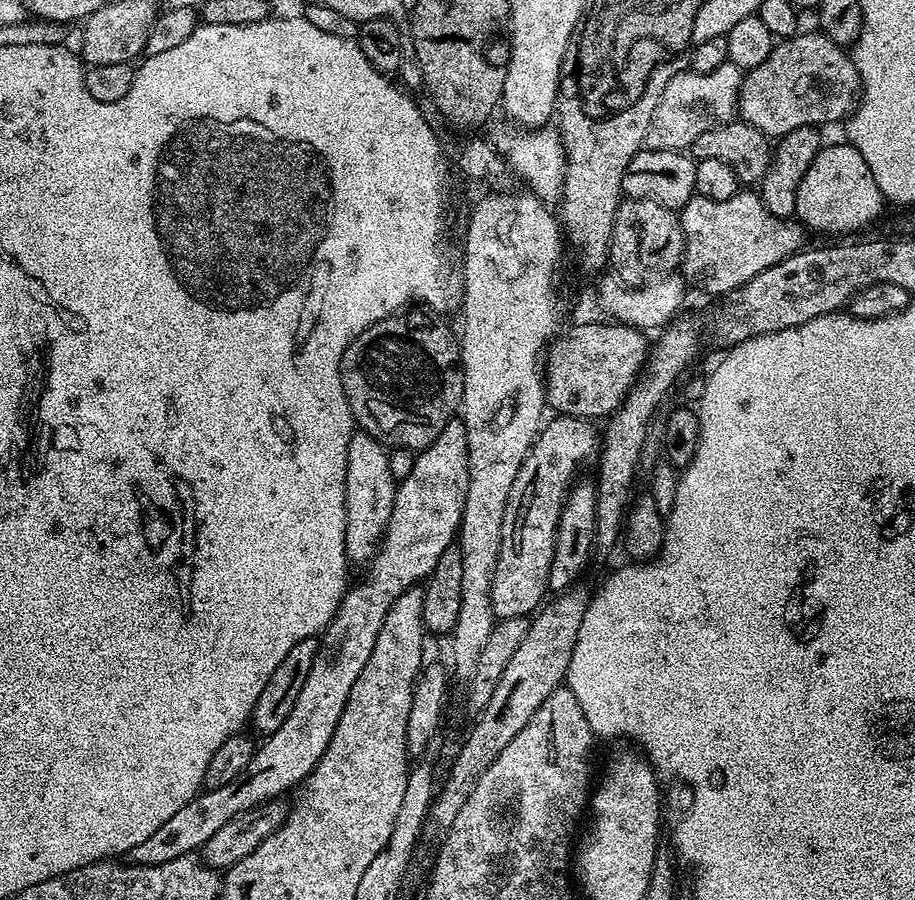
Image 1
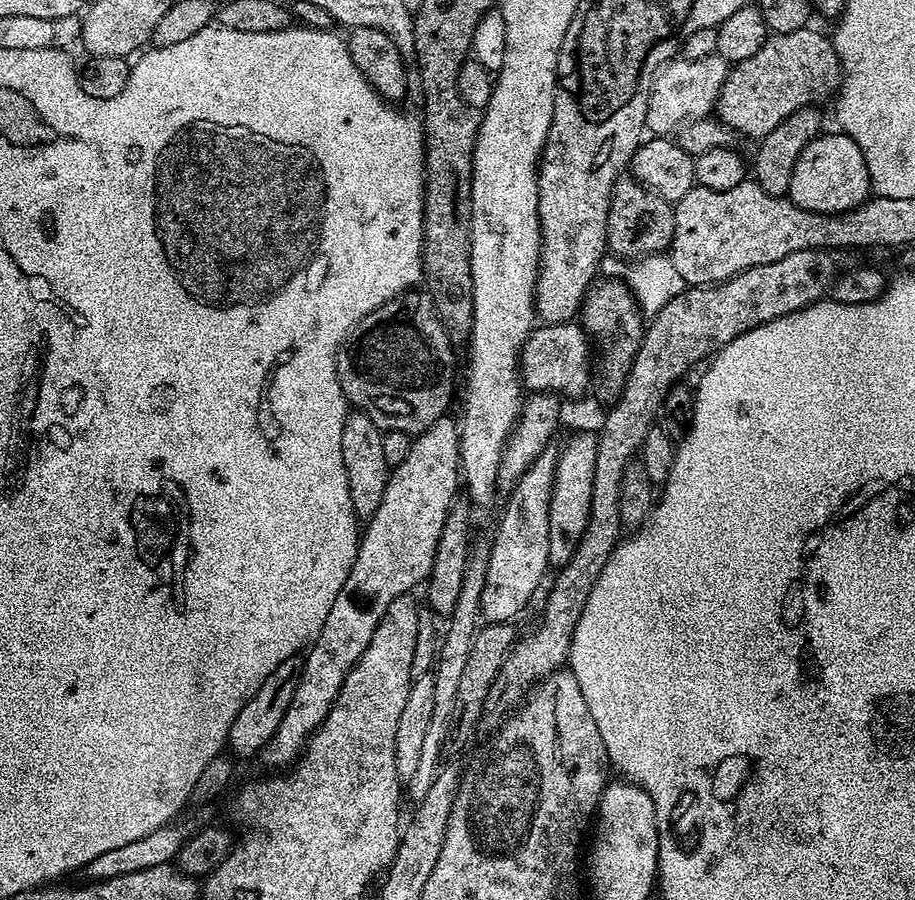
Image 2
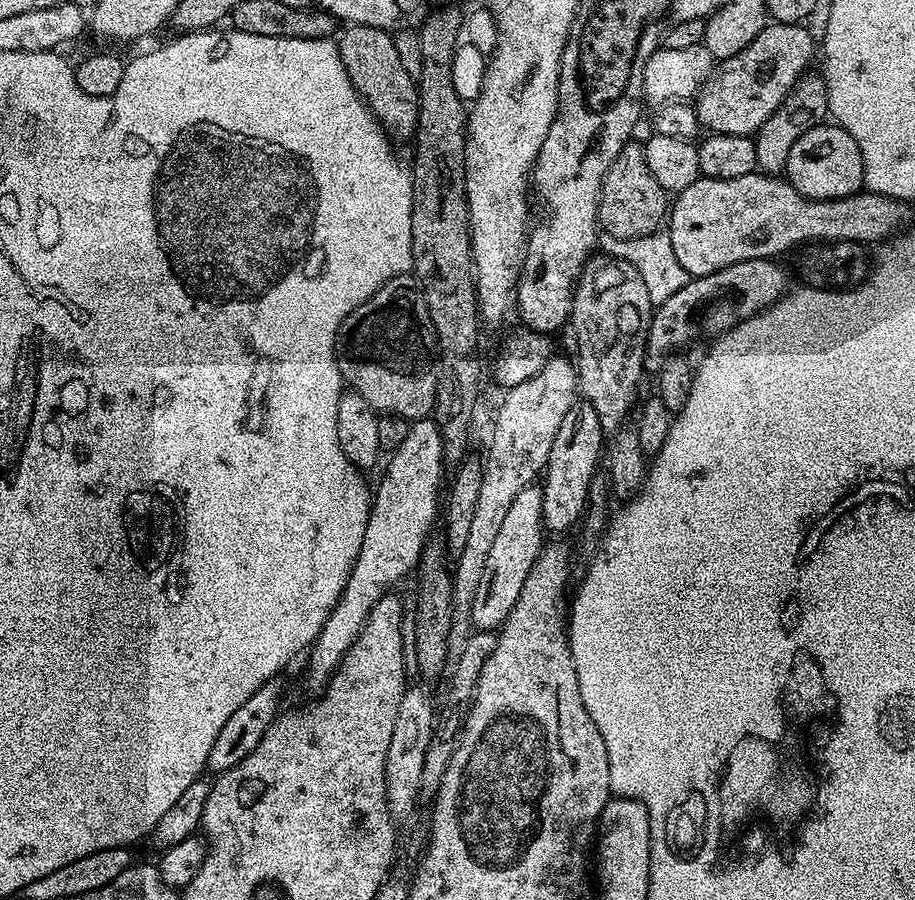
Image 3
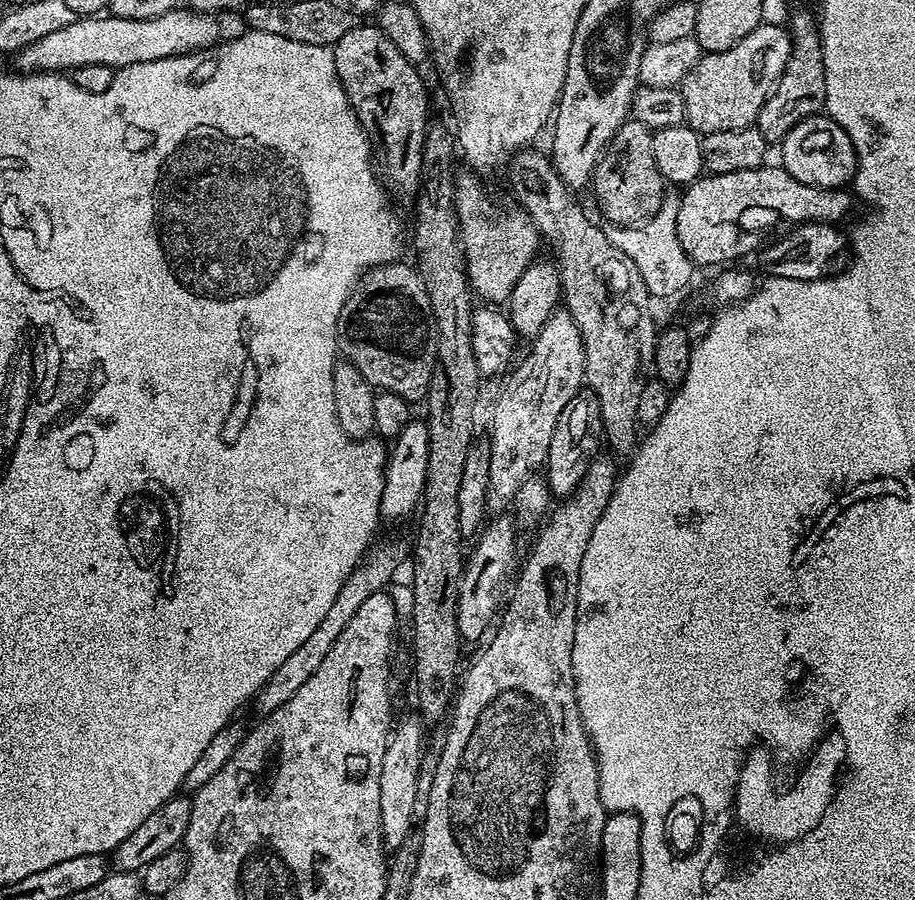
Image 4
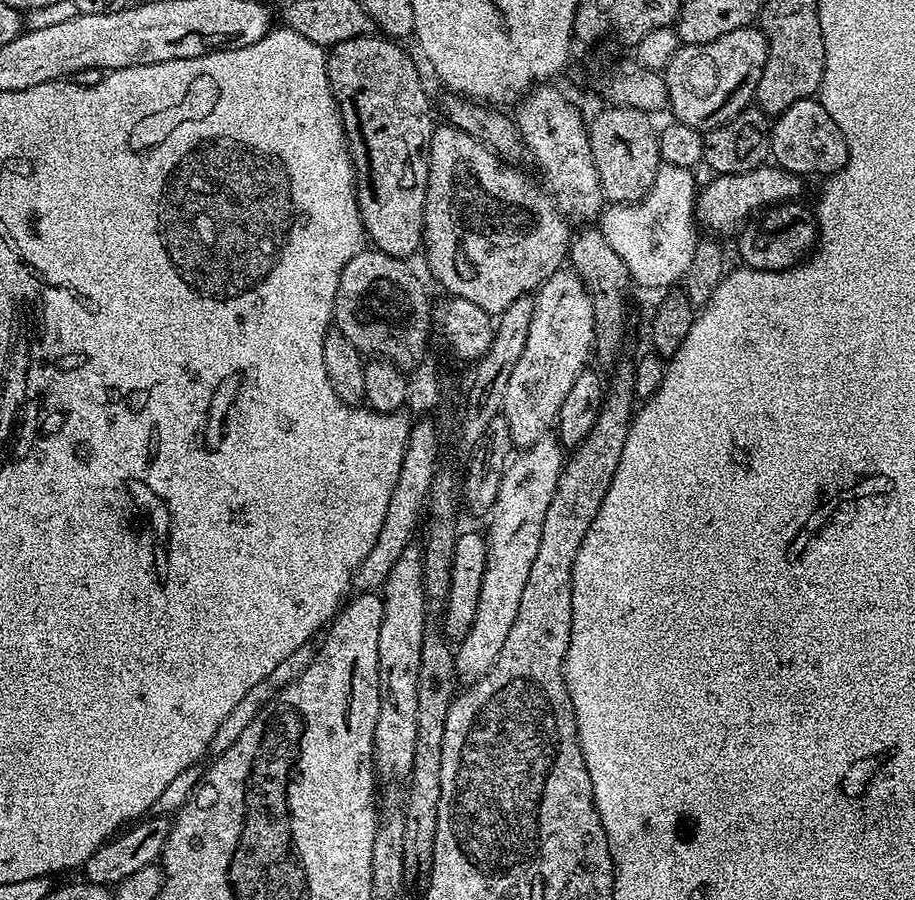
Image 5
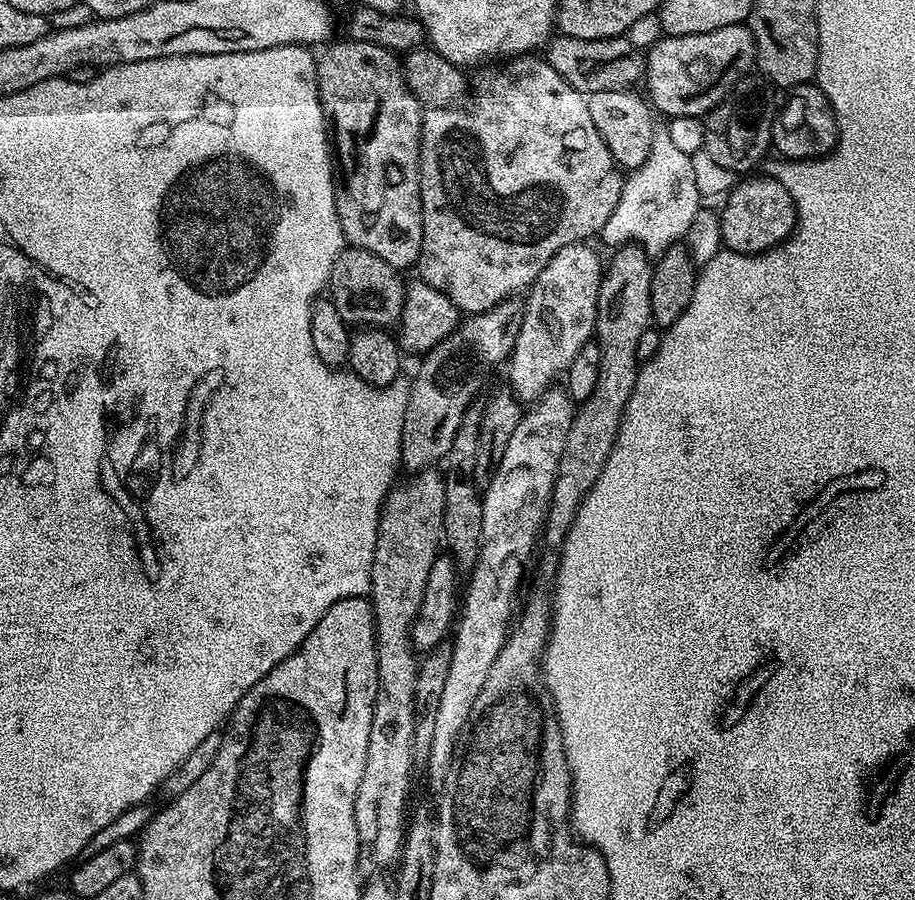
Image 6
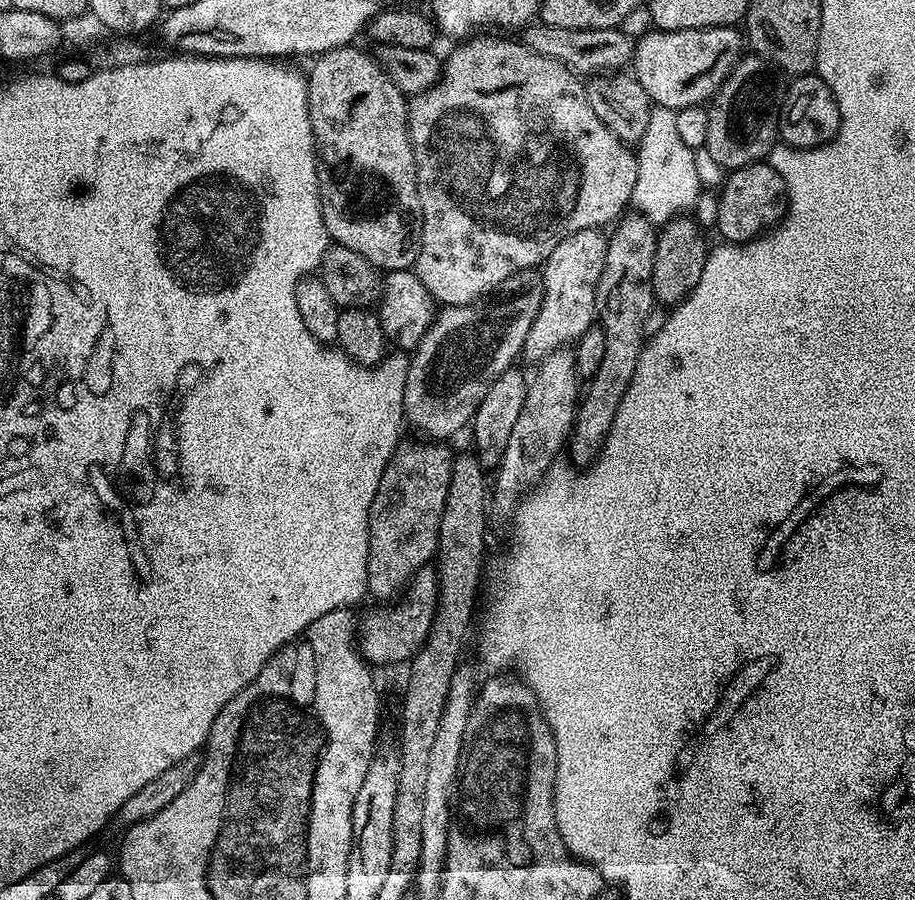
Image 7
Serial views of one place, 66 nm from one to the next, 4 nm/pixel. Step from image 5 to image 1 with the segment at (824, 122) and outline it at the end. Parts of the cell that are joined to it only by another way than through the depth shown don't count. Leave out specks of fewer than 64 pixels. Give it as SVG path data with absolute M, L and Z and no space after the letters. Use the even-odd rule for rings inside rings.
M847 142L825 143L810 162L810 170L806 170L802 186L798 186L795 219L805 229L812 231L813 228L816 232L832 236L828 238L844 238L847 232L856 232L874 223L884 207L886 201L878 190L878 182L874 182L874 174L870 174L866 158L858 154L855 146Z

